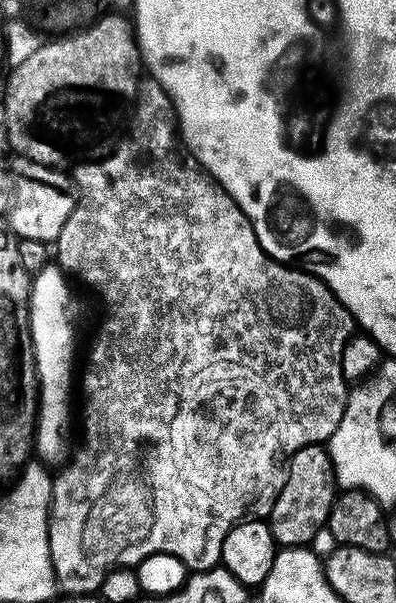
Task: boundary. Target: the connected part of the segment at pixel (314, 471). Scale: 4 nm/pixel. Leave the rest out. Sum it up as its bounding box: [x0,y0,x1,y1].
[268,443,335,549]

